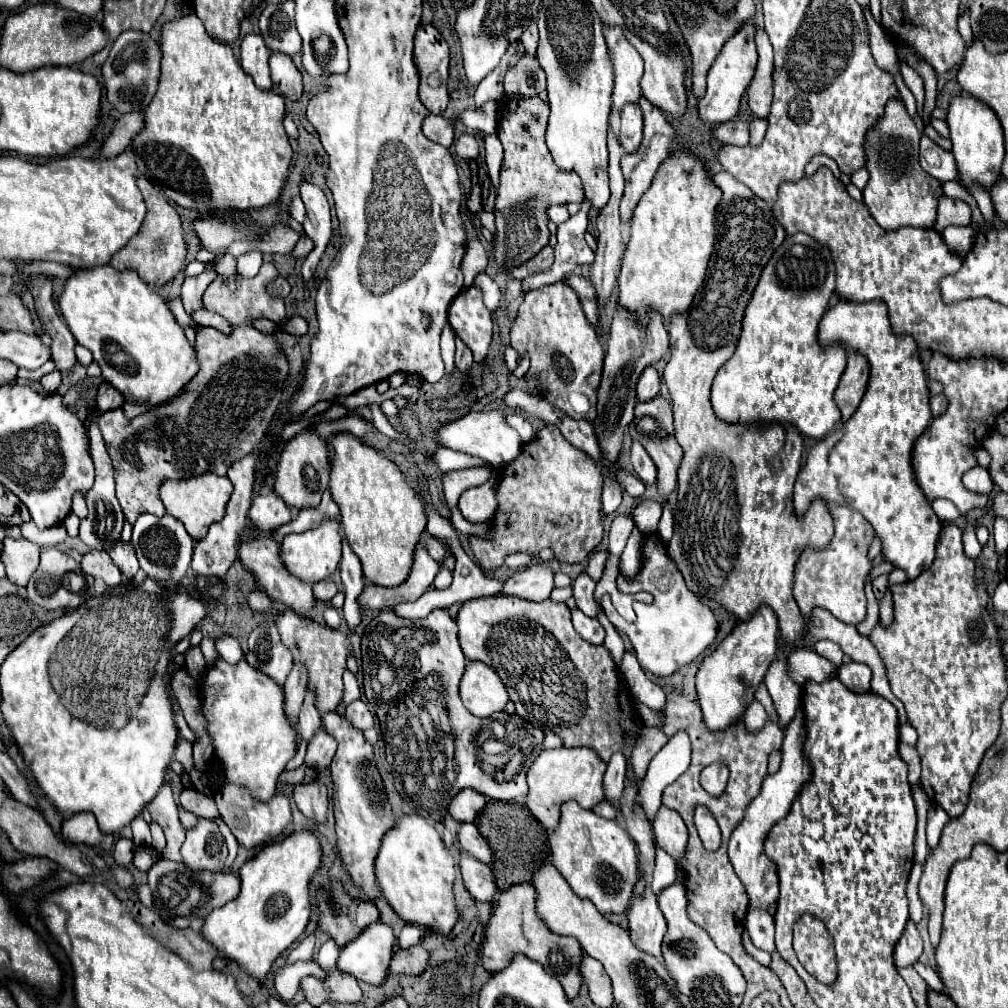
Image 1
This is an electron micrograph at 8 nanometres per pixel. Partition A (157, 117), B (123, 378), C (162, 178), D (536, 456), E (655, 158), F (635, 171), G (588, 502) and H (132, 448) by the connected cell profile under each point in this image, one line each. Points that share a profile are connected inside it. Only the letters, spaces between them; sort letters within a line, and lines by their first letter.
A C
B
D G
E F
H

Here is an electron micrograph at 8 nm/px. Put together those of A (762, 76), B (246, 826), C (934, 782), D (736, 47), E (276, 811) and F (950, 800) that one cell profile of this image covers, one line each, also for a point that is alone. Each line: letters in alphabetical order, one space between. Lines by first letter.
A
B E
C F
D

